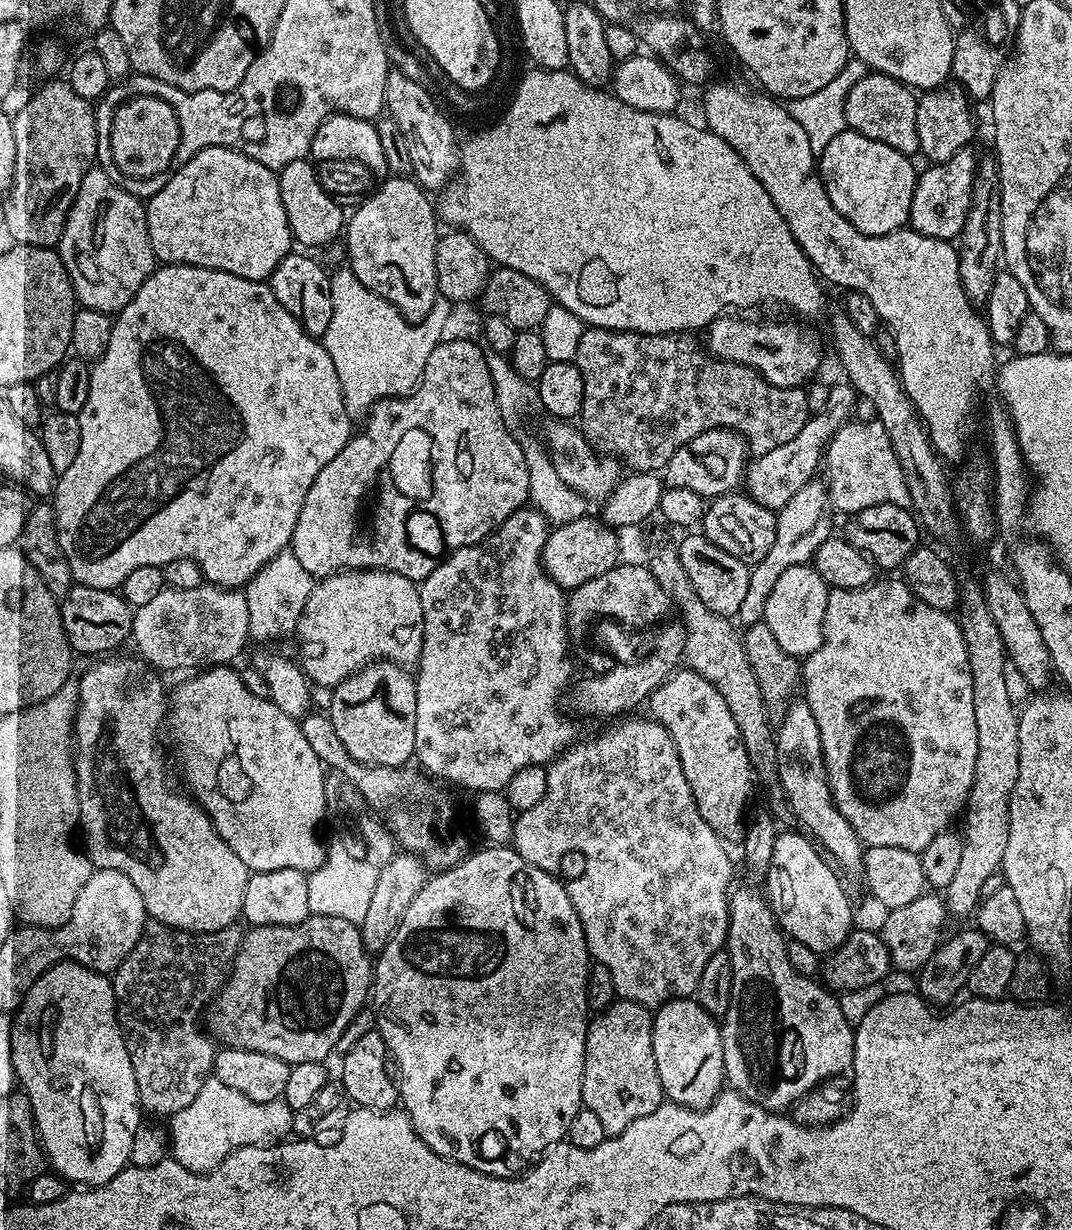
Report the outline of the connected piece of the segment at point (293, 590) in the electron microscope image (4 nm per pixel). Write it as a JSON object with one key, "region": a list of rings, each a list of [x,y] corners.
{"region":[[[285,550],[274,558],[270,558],[270,562],[263,564],[258,570],[258,574],[254,574],[254,578],[248,581],[242,592],[245,596],[246,607],[249,610],[249,637],[253,641],[255,639],[280,640],[283,636],[291,637],[296,631],[300,615],[310,598],[313,587],[314,577],[303,568],[302,562],[298,562],[298,558],[291,550]]]}

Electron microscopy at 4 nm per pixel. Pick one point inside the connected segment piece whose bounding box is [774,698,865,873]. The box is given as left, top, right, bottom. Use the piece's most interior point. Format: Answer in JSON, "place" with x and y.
{"place":[799,758]}

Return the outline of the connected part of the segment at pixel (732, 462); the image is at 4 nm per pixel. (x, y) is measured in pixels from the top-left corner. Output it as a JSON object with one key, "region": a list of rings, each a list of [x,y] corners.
{"region":[[[715,428],[698,434],[698,438],[690,438],[666,462],[662,469],[663,482],[670,488],[694,490],[694,494],[705,498],[726,496],[733,491],[732,488],[744,479],[744,469],[749,463],[750,453],[744,437],[730,428]]]}

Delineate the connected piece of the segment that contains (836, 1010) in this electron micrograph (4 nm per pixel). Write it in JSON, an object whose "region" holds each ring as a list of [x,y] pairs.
{"region":[[[739,888],[731,893],[728,902],[726,951],[734,970],[734,990],[720,1024],[724,1079],[731,1091],[744,1096],[751,1104],[780,1114],[785,1111],[783,1108],[791,1109],[796,1101],[825,1080],[851,1069],[856,1033],[842,1015],[839,999],[823,983],[815,984],[813,977],[798,974],[798,970],[790,966],[786,936],[772,914],[772,905],[754,889]]]}

